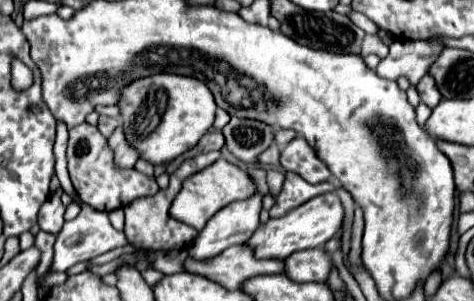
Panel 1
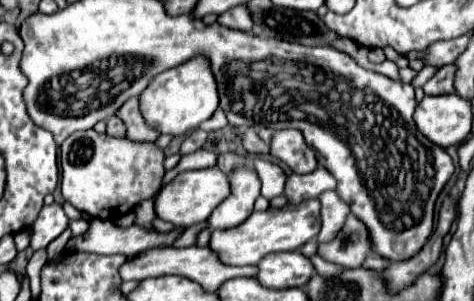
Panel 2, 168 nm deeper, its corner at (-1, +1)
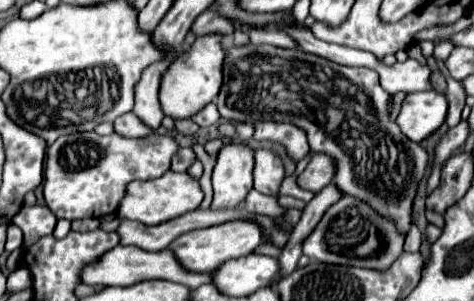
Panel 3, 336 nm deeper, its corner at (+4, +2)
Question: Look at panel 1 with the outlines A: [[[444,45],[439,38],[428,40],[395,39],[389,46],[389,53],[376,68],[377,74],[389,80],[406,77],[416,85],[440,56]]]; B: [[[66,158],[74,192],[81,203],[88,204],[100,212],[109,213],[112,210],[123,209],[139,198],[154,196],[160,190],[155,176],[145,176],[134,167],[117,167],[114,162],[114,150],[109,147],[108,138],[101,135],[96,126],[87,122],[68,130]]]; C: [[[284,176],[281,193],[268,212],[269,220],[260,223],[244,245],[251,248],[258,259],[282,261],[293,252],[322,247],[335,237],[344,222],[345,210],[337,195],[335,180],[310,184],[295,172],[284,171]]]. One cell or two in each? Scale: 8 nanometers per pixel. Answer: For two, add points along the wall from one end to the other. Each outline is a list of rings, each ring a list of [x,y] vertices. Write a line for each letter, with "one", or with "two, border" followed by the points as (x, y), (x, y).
A: one
B: one
C: two, border (335, 191), (327, 191), (315, 195), (306, 202), (293, 207), (284, 215), (270, 217)

